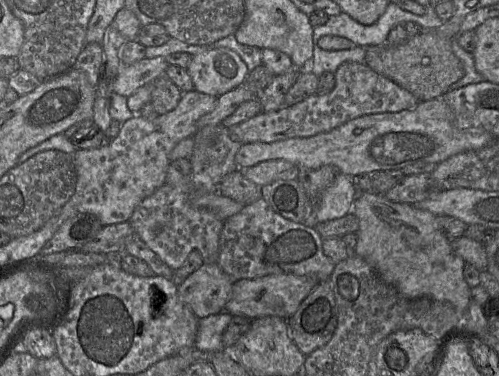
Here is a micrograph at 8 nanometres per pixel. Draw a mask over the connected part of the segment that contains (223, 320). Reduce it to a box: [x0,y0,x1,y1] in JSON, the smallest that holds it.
[193,311,233,352]

